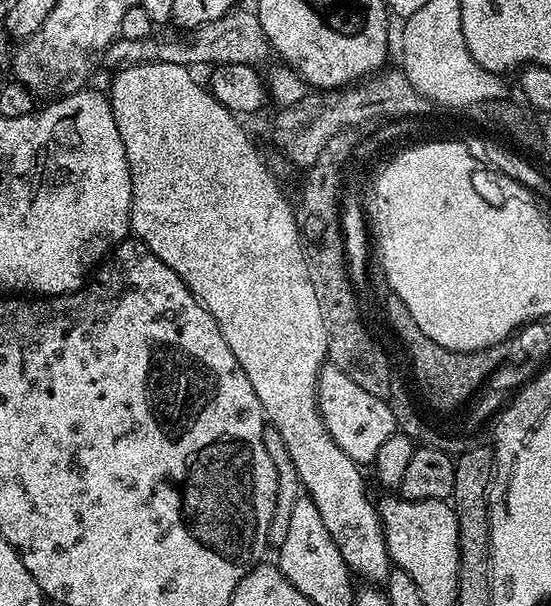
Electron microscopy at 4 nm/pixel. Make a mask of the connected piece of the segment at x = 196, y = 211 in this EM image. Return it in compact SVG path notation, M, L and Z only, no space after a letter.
M135 63L129 67L121 67L115 72L110 90L110 102L114 113L114 125L118 125L118 137L122 137L122 149L126 149L126 161L132 178L132 225L131 234L140 239L162 261L162 265L170 265L178 277L190 289L203 307L216 318L218 329L222 337L226 337L226 345L234 353L238 365L246 373L250 385L254 385L254 393L258 393L258 401L264 406L267 422L278 433L282 433L282 441L286 441L286 449L290 452L290 459L294 461L294 469L298 469L300 486L306 492L307 498L314 501L318 509L318 517L322 517L322 525L326 525L326 533L334 537L334 545L338 545L338 553L346 561L353 576L360 575L372 585L380 585L388 578L388 572L393 570L394 564L388 555L388 546L384 536L384 523L380 520L380 513L375 502L368 500L368 489L364 485L364 475L361 468L330 437L326 425L320 416L320 402L316 396L316 382L320 379L320 369L328 359L328 338L326 325L322 317L322 309L318 305L318 293L310 281L308 266L304 260L304 250L300 247L300 234L296 224L296 213L293 204L288 204L282 188L276 184L270 168L264 164L258 148L252 144L250 136L244 132L244 127L233 112L227 111L212 95L211 90L203 82L195 79L193 72L182 65L166 65L165 63Z

